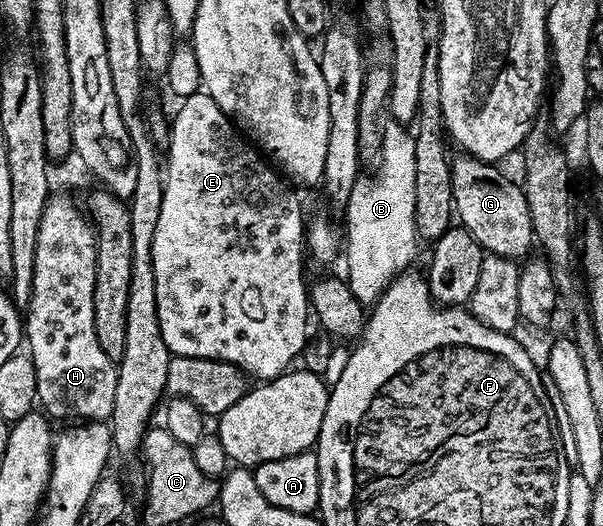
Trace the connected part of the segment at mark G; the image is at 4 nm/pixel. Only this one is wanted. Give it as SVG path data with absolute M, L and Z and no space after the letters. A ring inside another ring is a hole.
M457 154L452 157L451 165L453 206L460 227L466 228L471 238L475 238L490 256L516 261L528 257L534 251L535 239L522 185L516 179L508 180L496 163L477 160L474 156Z

